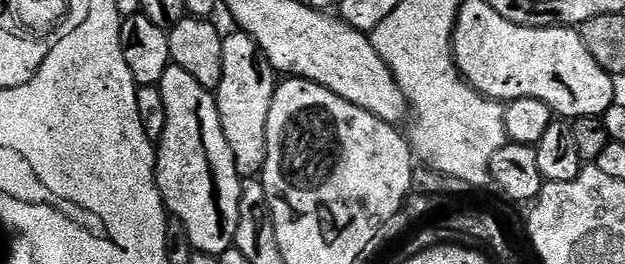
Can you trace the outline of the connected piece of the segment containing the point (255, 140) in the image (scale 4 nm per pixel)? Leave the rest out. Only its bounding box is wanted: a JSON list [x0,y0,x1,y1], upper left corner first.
[215,31,277,179]

